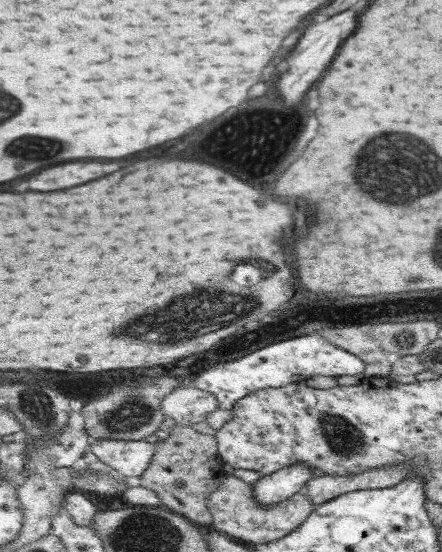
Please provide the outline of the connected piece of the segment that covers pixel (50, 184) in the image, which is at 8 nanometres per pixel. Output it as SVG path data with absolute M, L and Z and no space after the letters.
M70 162L70 164L48 168L32 176L28 184L30 190L42 190L42 192L64 190L106 176L108 174L106 166L108 166L106 162Z

